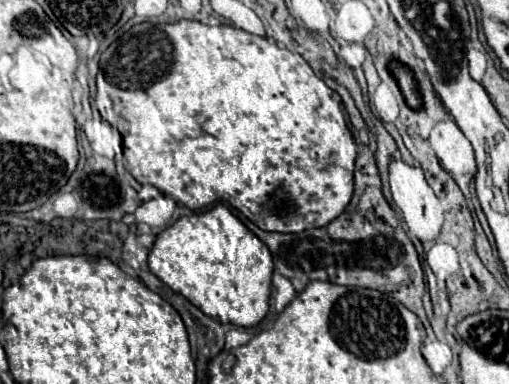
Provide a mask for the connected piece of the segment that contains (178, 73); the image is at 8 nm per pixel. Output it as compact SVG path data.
M180 20L174 24L142 22L142 24L132 26L128 32L124 32L116 42L112 42L104 50L100 62L108 62L108 66L102 66L98 72L96 106L102 114L102 118L108 120L122 136L126 175L118 174L118 178L120 178L120 184L130 184L136 190L136 196L140 200L138 208L134 208L134 212L128 212L134 214L136 218L137 240L138 236L142 236L142 234L157 236L180 217L192 215L194 213L192 210L214 204L214 202L218 202L218 198L226 200L232 208L242 212L260 230L268 230L268 232L302 232L306 228L326 226L328 222L338 218L344 212L344 208L348 206L352 192L354 192L354 160L358 154L358 146L344 120L342 100L340 100L338 92L328 88L326 82L312 72L312 68L300 54L280 48L278 44L268 42L268 38L254 36L250 32L244 32L244 30L228 26L228 24L206 26L196 20Z

